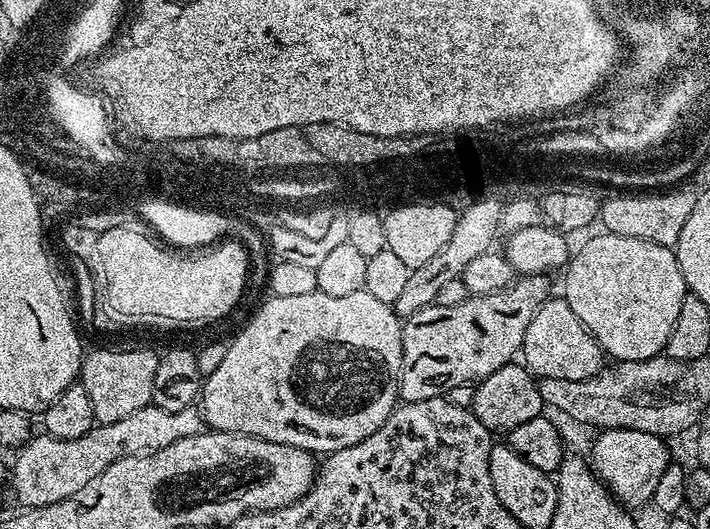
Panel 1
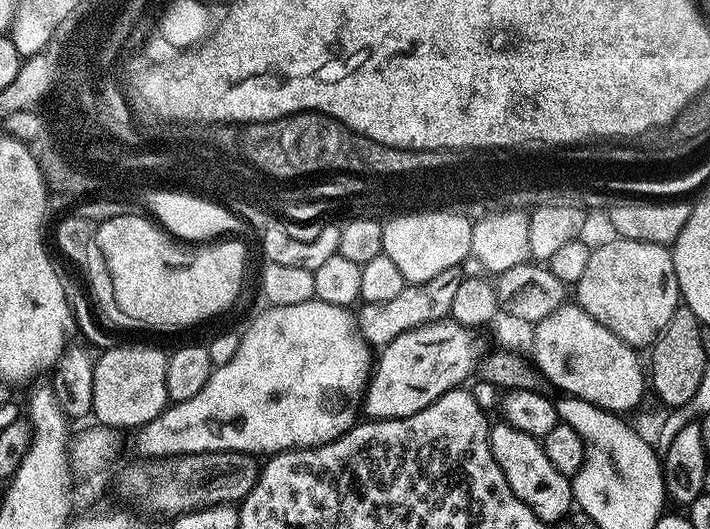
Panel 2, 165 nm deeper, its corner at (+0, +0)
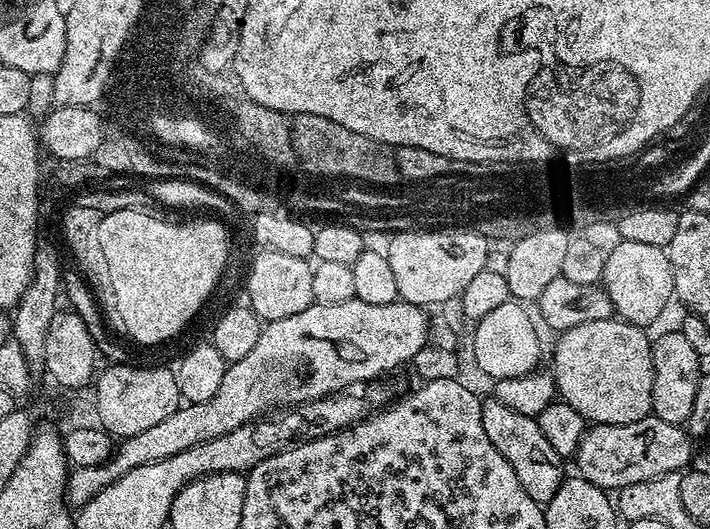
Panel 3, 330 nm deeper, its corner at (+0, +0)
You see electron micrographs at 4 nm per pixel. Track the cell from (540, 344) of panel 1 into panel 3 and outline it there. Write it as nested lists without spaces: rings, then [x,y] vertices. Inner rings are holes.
[[[619,318],[611,320],[599,320],[598,322],[582,322],[582,326],[574,326],[570,330],[559,333],[555,337],[556,349],[552,352],[552,365],[550,371],[556,379],[556,390],[559,399],[565,400],[586,422],[592,424],[625,424],[626,422],[638,422],[638,418],[646,418],[652,410],[652,391],[654,390],[654,364],[652,362],[652,340],[647,336],[645,329],[638,324],[628,324]]]

